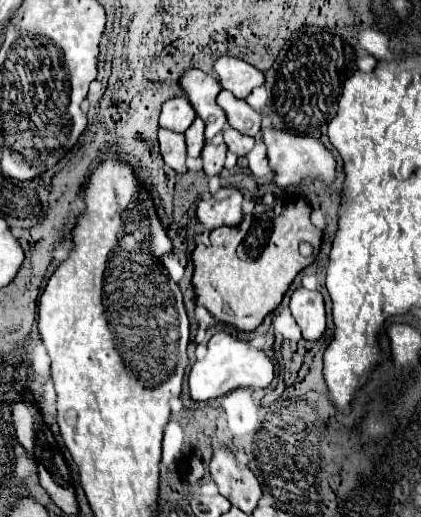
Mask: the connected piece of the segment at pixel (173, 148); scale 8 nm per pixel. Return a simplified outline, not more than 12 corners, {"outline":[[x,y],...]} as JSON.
{"outline":[[158,131],[164,163],[178,173],[186,171],[184,135]]}

